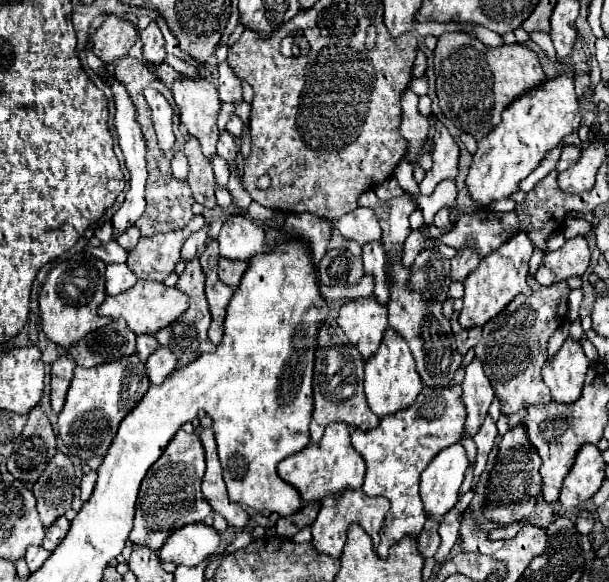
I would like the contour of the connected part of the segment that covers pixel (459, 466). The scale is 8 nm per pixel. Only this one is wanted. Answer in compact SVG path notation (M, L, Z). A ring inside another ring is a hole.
M460 443L442 449L428 463L420 481L420 497L428 515L442 521L442 515L454 507L466 467L468 459Z

